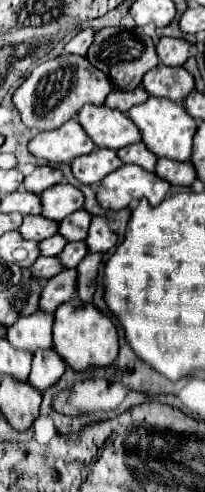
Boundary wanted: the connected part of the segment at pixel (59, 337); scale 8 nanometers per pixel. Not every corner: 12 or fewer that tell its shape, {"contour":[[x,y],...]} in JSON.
{"contour":[[65,302],[53,348],[75,372],[111,366],[117,330],[93,304]]}

